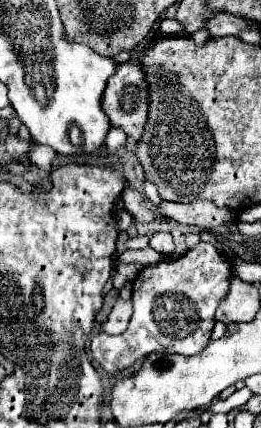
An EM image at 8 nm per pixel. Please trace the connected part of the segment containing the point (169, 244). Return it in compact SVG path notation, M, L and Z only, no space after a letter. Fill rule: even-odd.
M156 232L150 240L150 248L154 248L160 254L174 252L174 238L170 232Z

